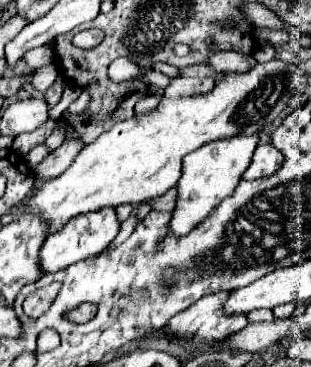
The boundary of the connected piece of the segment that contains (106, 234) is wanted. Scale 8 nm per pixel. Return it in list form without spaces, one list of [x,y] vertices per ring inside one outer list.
[[[101,209],[97,213],[79,215],[79,217],[71,219],[63,231],[59,231],[57,235],[49,235],[45,239],[45,243],[39,251],[39,267],[43,273],[57,273],[77,261],[99,255],[117,237],[117,231],[119,231],[119,221],[117,221],[117,215],[113,209]]]

